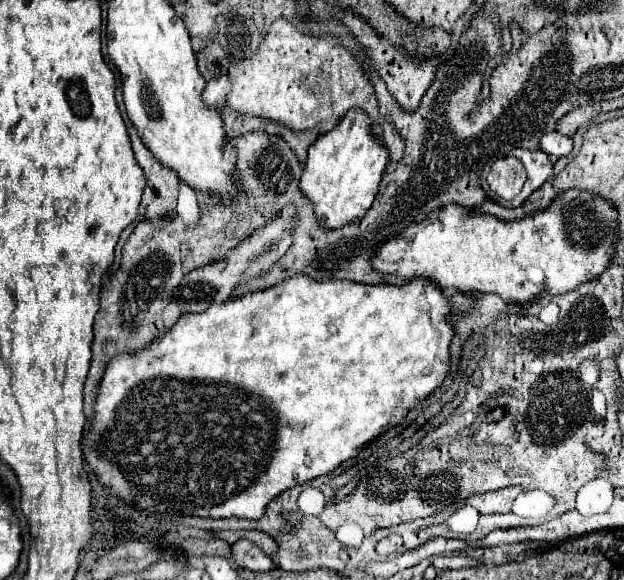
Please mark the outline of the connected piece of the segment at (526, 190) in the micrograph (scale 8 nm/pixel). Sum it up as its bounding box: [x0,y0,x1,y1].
[492,148,554,208]

